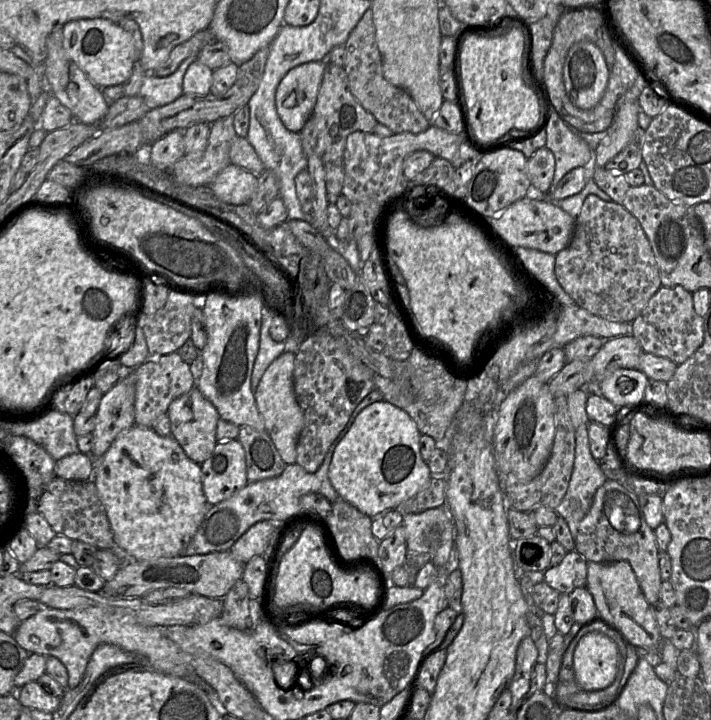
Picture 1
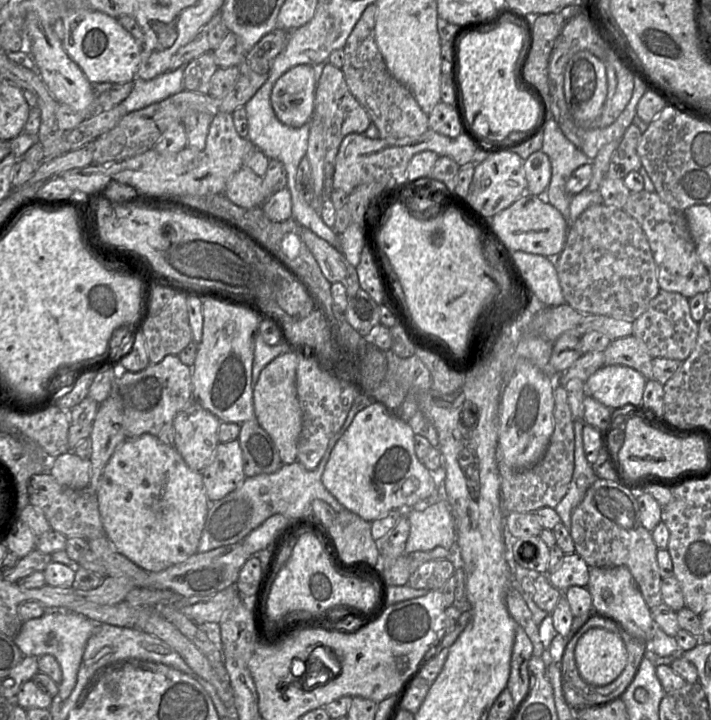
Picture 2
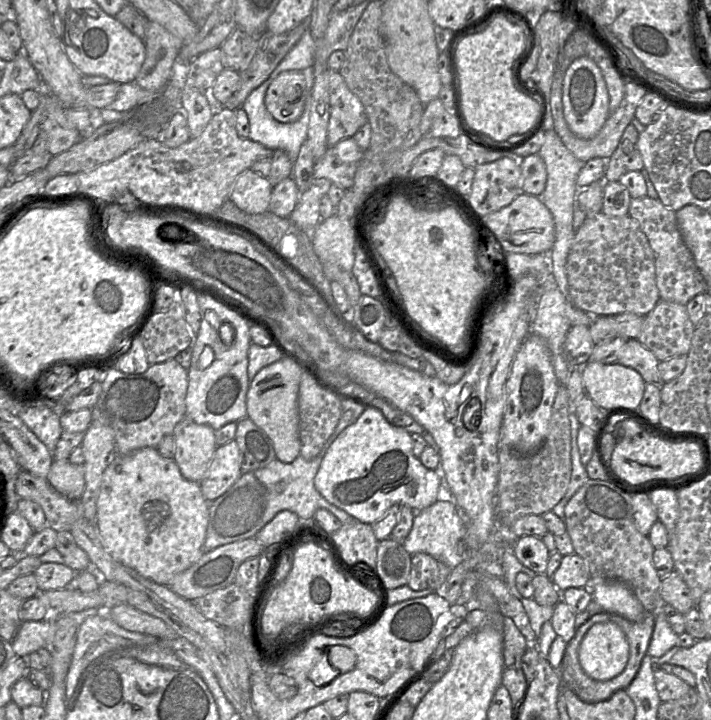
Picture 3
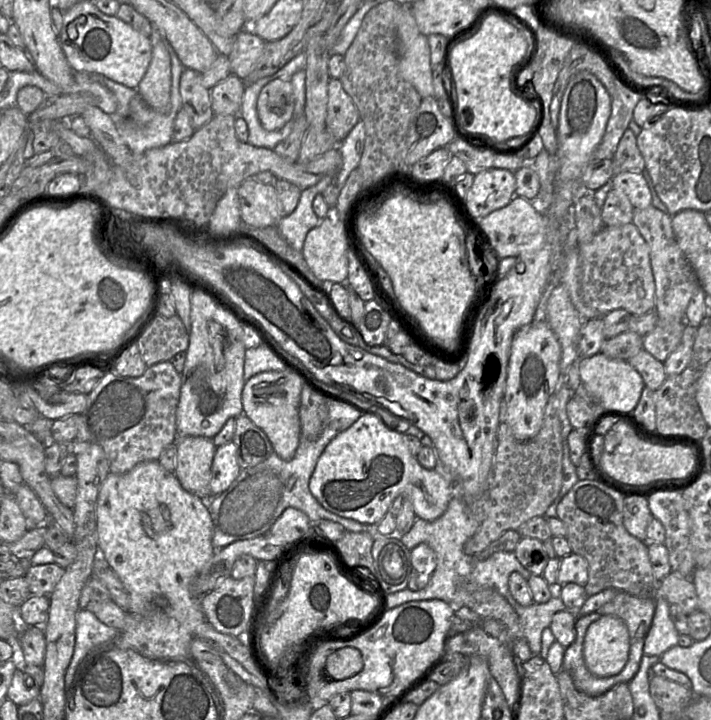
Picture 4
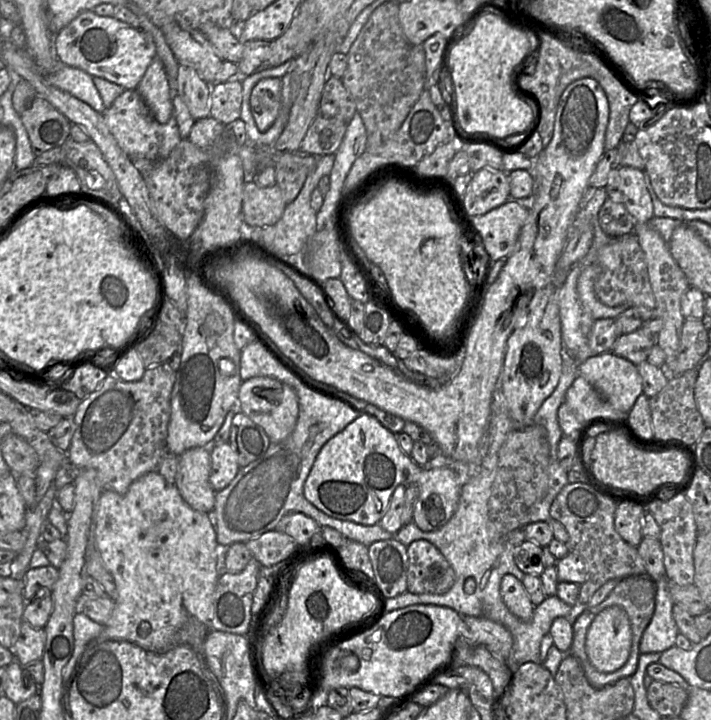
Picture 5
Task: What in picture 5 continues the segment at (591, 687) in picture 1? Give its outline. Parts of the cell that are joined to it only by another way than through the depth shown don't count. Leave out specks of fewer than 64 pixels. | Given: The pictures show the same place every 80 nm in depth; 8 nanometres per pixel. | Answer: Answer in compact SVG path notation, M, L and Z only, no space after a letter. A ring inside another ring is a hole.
M610 606L598 613L586 635L588 658L602 673L621 669L630 656L631 644L631 623L619 606Z

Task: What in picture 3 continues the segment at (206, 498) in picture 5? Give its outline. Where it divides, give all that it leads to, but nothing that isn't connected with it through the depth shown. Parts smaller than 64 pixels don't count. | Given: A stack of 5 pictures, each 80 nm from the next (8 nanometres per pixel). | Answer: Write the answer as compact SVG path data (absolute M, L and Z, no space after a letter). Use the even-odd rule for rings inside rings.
M185 417L176 425L173 437L174 461L182 476L189 481L200 483L206 477L217 448L215 430Z

